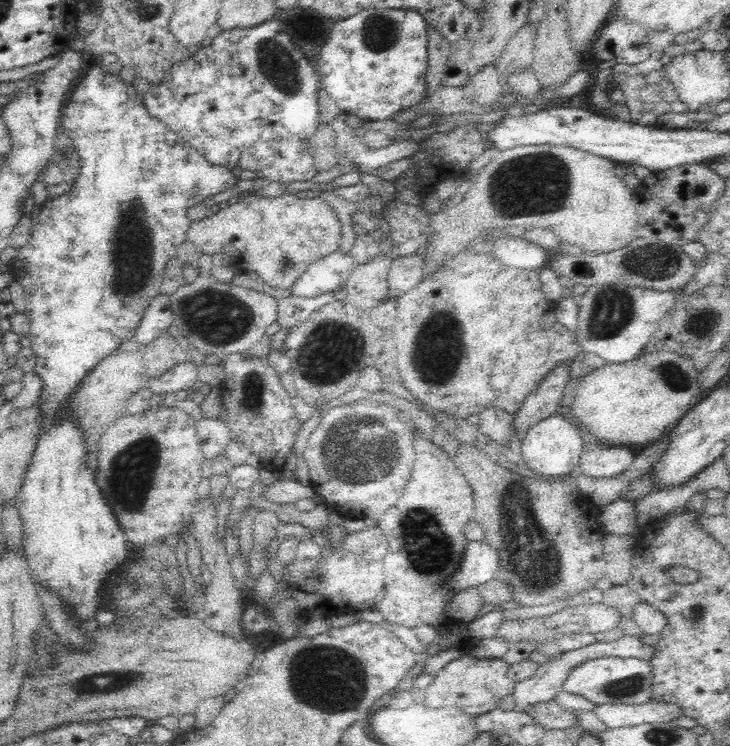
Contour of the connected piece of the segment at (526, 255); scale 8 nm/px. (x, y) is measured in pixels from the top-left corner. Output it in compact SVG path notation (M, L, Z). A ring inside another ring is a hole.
M504 237L495 241L493 251L509 267L517 269L540 269L548 264L548 251L537 244L514 237Z

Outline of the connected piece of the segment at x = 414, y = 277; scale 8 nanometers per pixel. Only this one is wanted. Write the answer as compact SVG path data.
M422 251L406 258L393 260L385 276L387 297L399 297L412 290L424 277L425 253Z

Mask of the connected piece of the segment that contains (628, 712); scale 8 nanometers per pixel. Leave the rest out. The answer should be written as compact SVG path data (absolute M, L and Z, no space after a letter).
M652 700L644 704L598 704L593 711L608 729L648 724L660 726L683 715L678 704Z

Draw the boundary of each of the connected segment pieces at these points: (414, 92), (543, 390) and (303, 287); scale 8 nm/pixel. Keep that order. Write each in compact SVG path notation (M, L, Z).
M381 5L361 10L354 16L348 17L347 20L338 20L334 22L334 26L332 26L332 34L327 37L324 46L322 46L322 52L320 52L318 62L316 62L315 66L316 73L320 76L320 80L322 80L322 86L324 86L326 92L336 100L336 104L338 104L340 110L348 112L348 115L354 114L354 116L364 118L366 121L388 120L397 112L410 110L410 108L418 105L424 100L426 96L426 88L428 88L428 83L426 82L426 74L428 70L428 26L425 18L418 11L412 9L391 9Z
M573 361L558 363L544 380L524 399L520 408L514 412L512 431L525 433L544 417L557 413L562 392L570 382L570 366Z
M336 251L313 262L289 289L294 296L318 298L320 294L337 292L338 286L347 284L358 267L354 255Z

